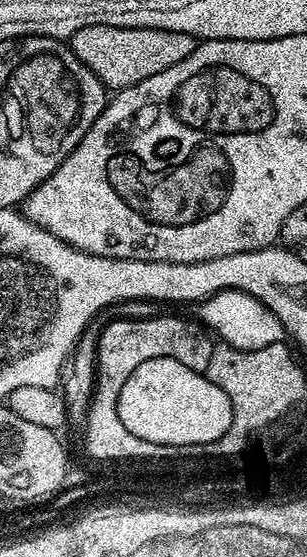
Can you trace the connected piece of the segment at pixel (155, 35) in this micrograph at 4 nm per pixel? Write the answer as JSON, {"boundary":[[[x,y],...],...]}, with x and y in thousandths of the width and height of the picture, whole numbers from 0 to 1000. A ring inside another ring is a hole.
{"boundary":[[[336,43],[264,48],[221,68],[221,77],[238,95],[326,140],[332,151],[368,163],[397,163],[593,111],[645,81],[632,65],[596,56]]]}

